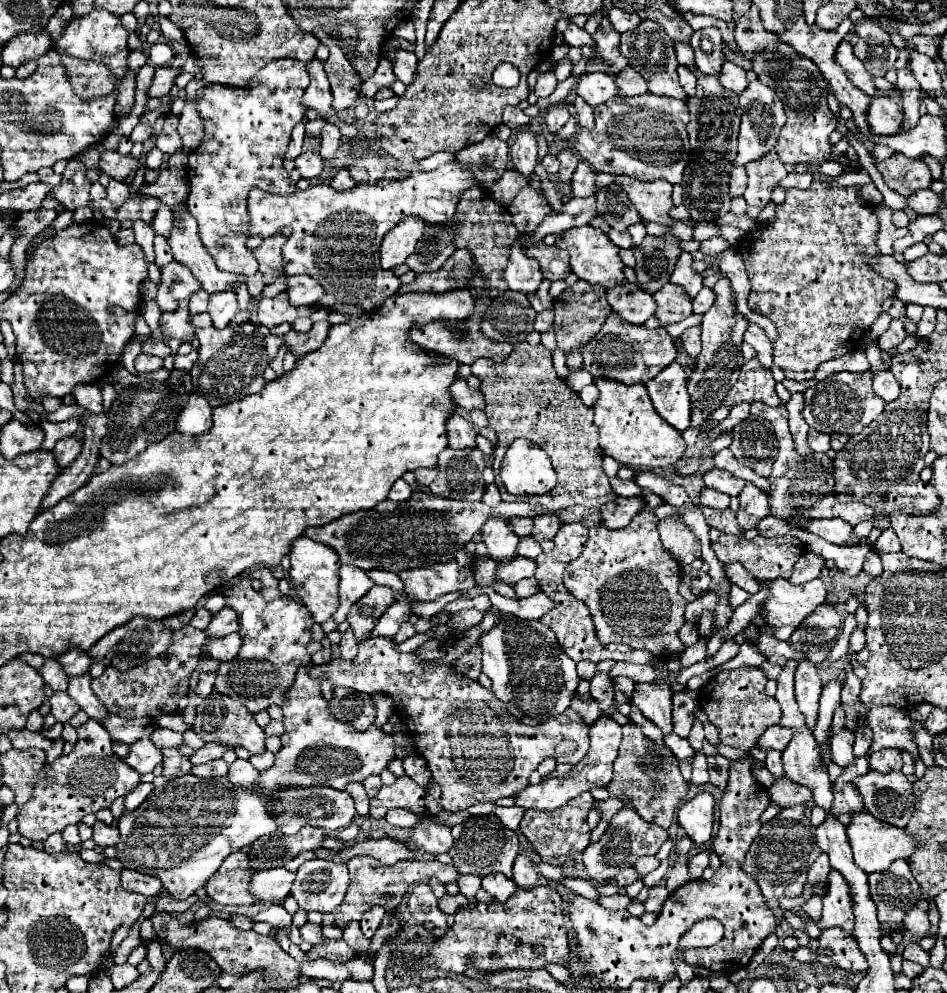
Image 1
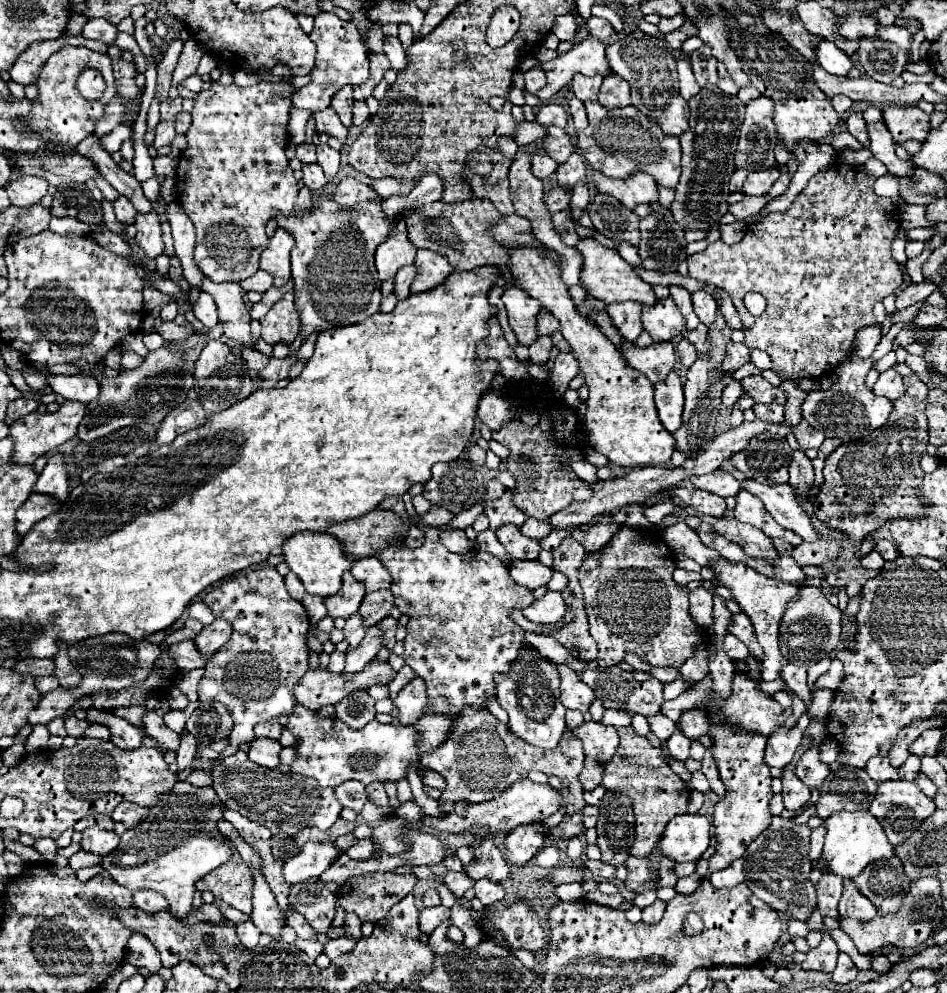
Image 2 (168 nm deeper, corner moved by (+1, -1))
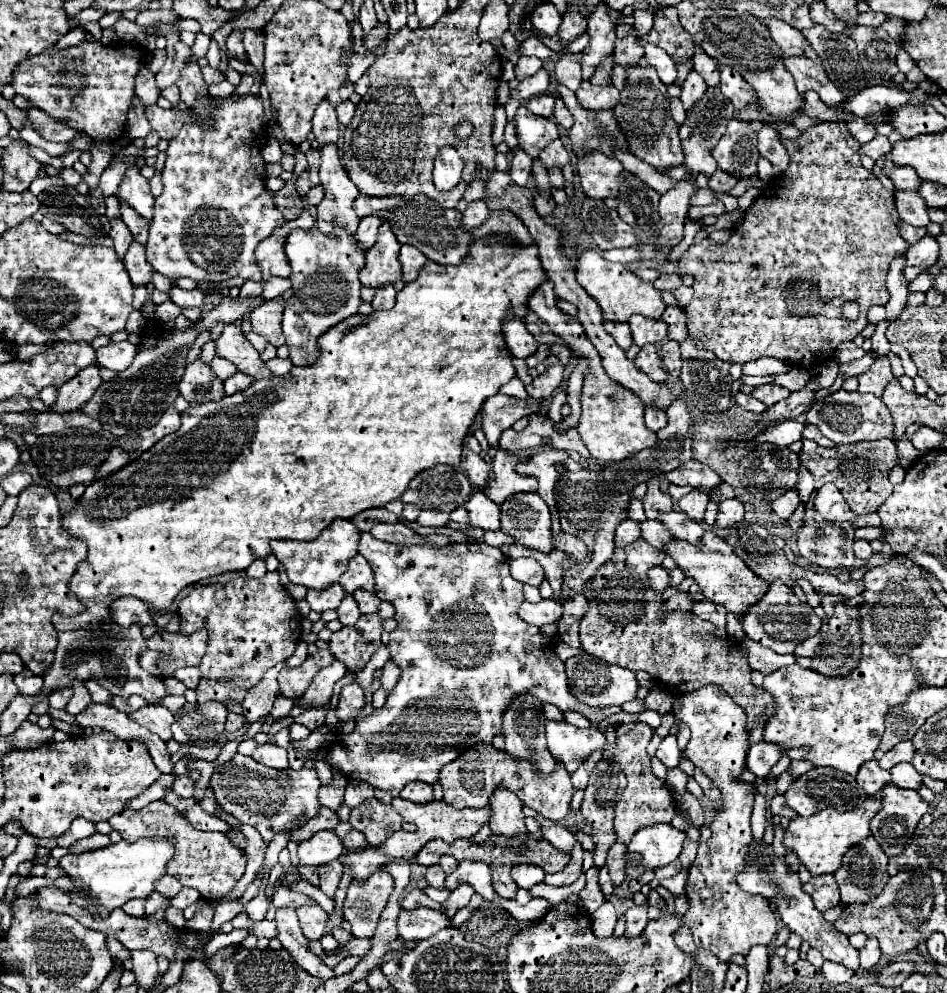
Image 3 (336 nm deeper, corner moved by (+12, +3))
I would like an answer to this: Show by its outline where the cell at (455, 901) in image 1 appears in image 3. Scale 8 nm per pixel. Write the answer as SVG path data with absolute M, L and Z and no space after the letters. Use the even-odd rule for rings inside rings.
M416 908L416 910L400 910L396 928L398 928L398 936L404 940L408 938L424 940L436 934L438 930L446 928L448 924L450 920L444 918L444 914L440 914L438 910Z

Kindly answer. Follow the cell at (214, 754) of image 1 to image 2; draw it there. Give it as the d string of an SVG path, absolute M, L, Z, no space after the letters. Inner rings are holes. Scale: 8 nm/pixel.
M275 566L255 568L243 576L225 580L207 592L203 602L217 618L225 618L233 624L231 640L209 658L205 676L199 682L199 700L223 702L227 710L231 710L233 720L237 720L227 750L219 754L219 758L225 758L227 752L235 754L241 744L255 738L255 724L293 712L297 704L293 690L299 678L309 670L309 616L303 604L289 596L283 576Z

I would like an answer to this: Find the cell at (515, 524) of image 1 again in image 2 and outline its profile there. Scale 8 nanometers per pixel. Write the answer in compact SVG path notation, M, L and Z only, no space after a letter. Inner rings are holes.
M527 518L527 522L519 528L525 536L529 538L545 538L549 536L551 532L551 526L549 526L549 520L537 520L537 518Z

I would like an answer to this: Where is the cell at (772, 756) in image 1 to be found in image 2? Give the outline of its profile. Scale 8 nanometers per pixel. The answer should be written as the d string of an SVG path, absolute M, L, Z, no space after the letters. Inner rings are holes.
M783 768L781 782L783 782L781 794L783 794L783 802L785 802L787 810L799 810L803 804L807 804L807 800L811 798L809 786L803 780L799 780L793 770Z

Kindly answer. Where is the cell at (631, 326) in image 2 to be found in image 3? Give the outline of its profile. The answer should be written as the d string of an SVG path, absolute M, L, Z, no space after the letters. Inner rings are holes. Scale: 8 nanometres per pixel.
M604 322L606 332L616 340L616 344L626 352L632 346L632 334L628 330L628 324L624 322Z

